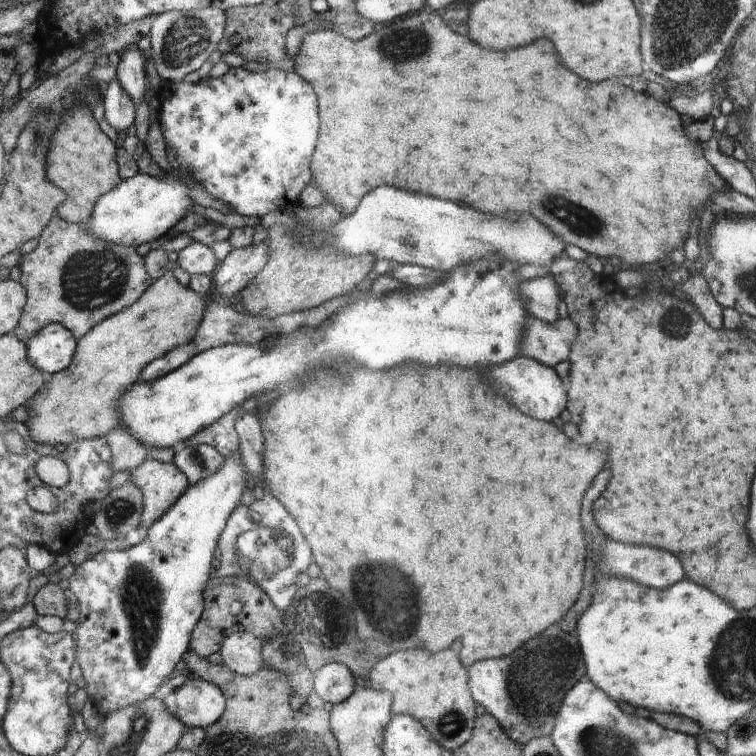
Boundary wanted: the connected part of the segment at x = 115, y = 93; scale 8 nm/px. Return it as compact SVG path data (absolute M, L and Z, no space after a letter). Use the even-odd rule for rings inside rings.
M116 77L108 86L104 100L108 122L118 130L118 133L128 130L135 123L135 103L124 86L120 86Z

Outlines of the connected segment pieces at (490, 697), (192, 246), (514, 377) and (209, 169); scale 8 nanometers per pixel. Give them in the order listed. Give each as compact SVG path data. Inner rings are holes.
M558 624L550 626L546 634L538 634L538 638L532 638L522 646L522 650L514 650L514 654L498 660L482 660L478 666L470 668L470 686L474 690L473 698L477 700L478 705L486 709L486 713L493 716L494 719L504 728L508 736L512 734L513 742L528 744L537 740L539 737L550 737L554 730L554 720L557 719L559 709L566 694L579 681L587 678L588 668L585 666L585 659L581 650L581 644L578 644L576 634L566 634L560 630Z
M193 241L178 253L177 264L189 275L212 276L219 263L208 245Z
M518 354L502 366L494 366L492 370L488 370L486 376L490 378L490 382L494 382L494 386L498 386L498 390L502 390L502 394L506 394L506 398L510 398L510 402L514 402L514 406L518 406L518 410L526 410L526 414L530 414L532 418L552 420L566 406L566 390L560 382L560 376L552 367L538 363L536 359Z
M230 67L228 72L222 77L213 78L207 76L198 83L189 83L186 81L173 82L167 84L158 94L160 107L157 123L160 124L162 134L164 135L166 146L172 147L177 151L176 157L181 168L192 173L194 181L204 186L206 192L212 197L221 200L228 206L227 212L242 214L242 216L254 216L258 218L265 217L268 213L287 212L294 205L300 204L302 190L312 182L310 174L310 156L316 146L318 138L318 104L316 104L316 94L314 88L302 79L300 75L293 70L287 69L267 69L262 72L252 72L243 67Z

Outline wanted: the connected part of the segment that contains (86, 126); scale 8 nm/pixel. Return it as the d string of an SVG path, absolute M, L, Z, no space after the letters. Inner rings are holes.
M84 103L78 108L66 111L62 124L58 126L57 134L53 139L53 146L49 157L49 176L58 187L62 187L69 194L69 200L59 209L58 214L68 222L86 225L94 216L98 201L105 194L122 186L122 162L118 162L117 143L104 132L101 122L96 118L93 108Z

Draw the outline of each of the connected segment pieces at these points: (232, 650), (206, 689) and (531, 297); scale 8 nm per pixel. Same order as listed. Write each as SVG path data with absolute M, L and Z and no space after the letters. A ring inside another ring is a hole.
M238 631L230 634L220 647L223 665L233 673L253 676L265 668L264 656L260 656L260 642L256 635Z
M188 674L188 679L176 689L166 689L160 696L166 708L186 728L201 727L206 730L224 713L226 700L218 686Z
M549 274L545 278L534 278L521 282L521 296L525 299L525 310L541 322L551 324L559 320L558 290Z

